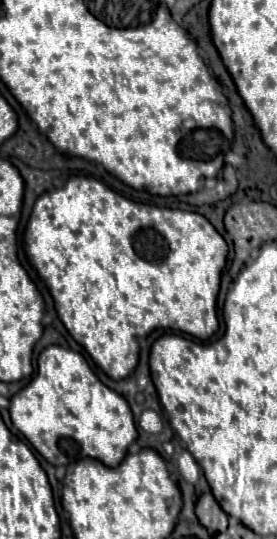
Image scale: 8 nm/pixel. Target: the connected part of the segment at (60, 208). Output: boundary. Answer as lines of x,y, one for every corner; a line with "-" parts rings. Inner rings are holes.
74,176
64,188
46,192
44,196
40,196
36,200
30,220
28,220
28,226
26,226
26,232
24,232
24,242
26,242
26,254
32,262
32,266
36,268
36,272
40,274
40,278
44,280
44,284
48,286
54,302
56,302
56,312
58,312
60,320
64,322
64,326
68,328
72,338
78,344
82,344
86,348
86,352
92,356
92,360
114,380
126,378
136,368
138,352
140,352
138,338
150,334
152,330
170,328
170,330
178,330
178,332
190,334
200,340
208,340
218,330
216,298
218,298
218,290
220,290
220,276
222,276
222,270
224,270
226,258
228,258
228,244
202,214
188,212
188,210
158,208
158,206
150,206
150,204
138,204
138,202
132,202
132,200
116,194
114,190
110,190
96,178

